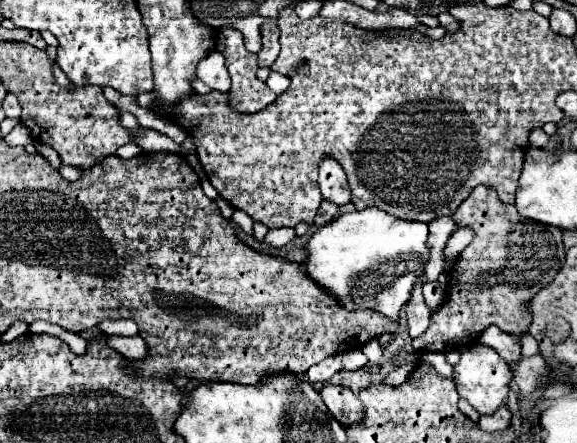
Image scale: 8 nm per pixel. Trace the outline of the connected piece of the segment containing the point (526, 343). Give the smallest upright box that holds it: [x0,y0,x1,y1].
[519,332,539,356]

